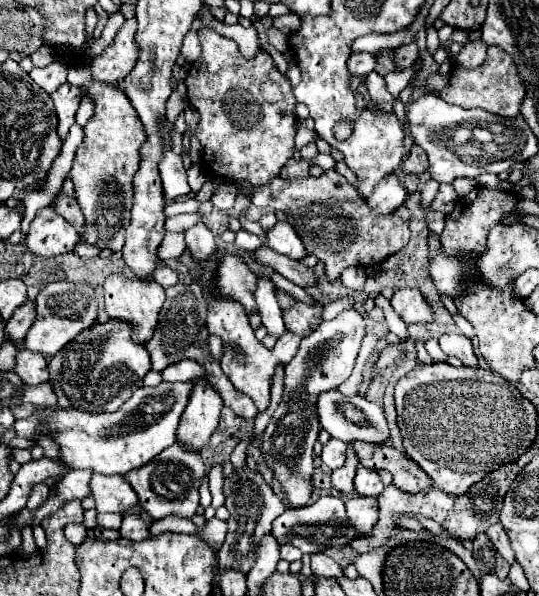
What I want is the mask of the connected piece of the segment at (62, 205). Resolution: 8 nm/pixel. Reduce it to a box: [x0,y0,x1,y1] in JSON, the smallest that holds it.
[55,191,83,235]

